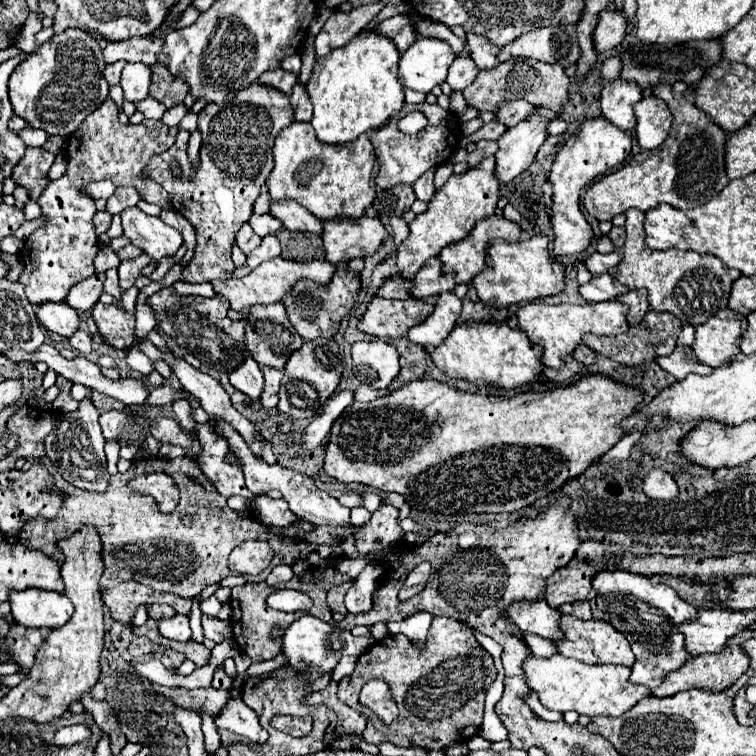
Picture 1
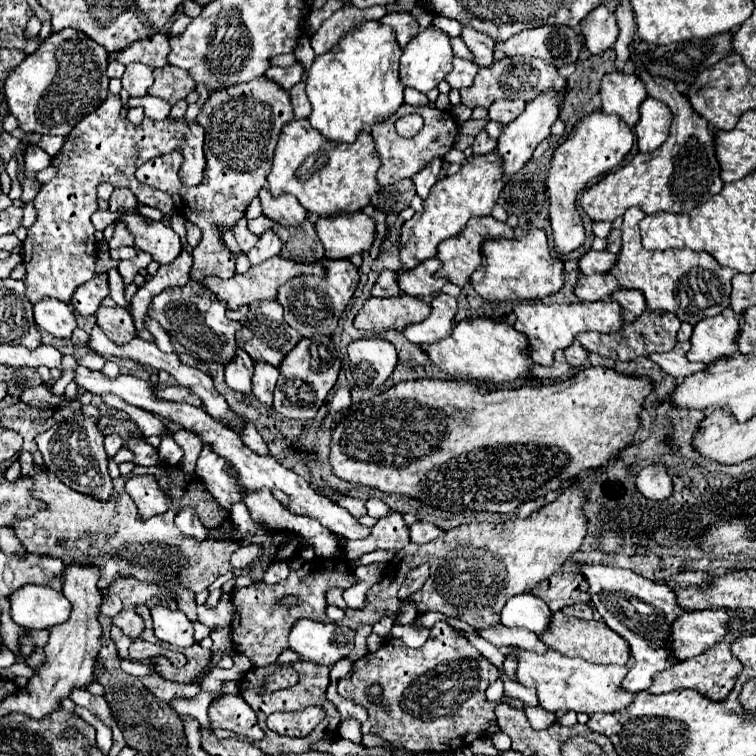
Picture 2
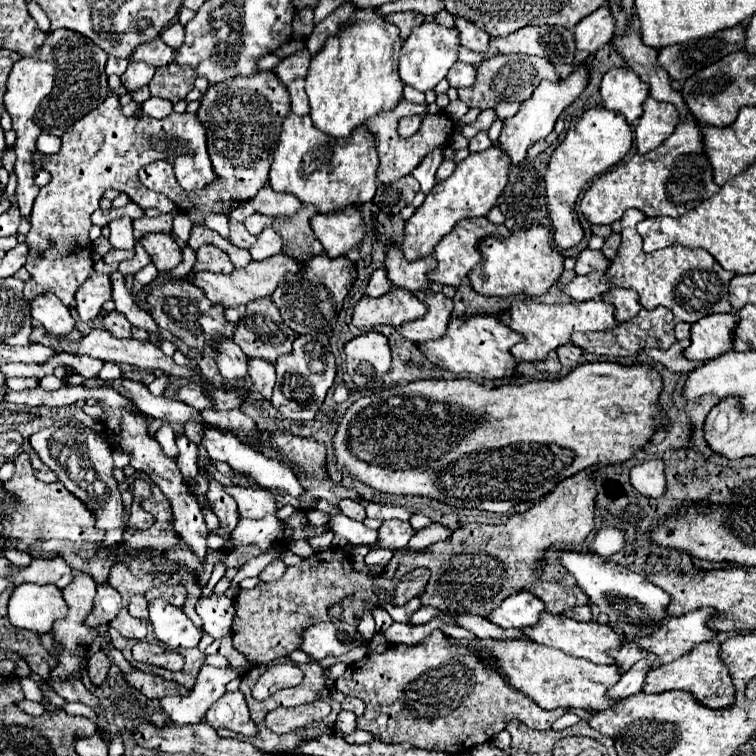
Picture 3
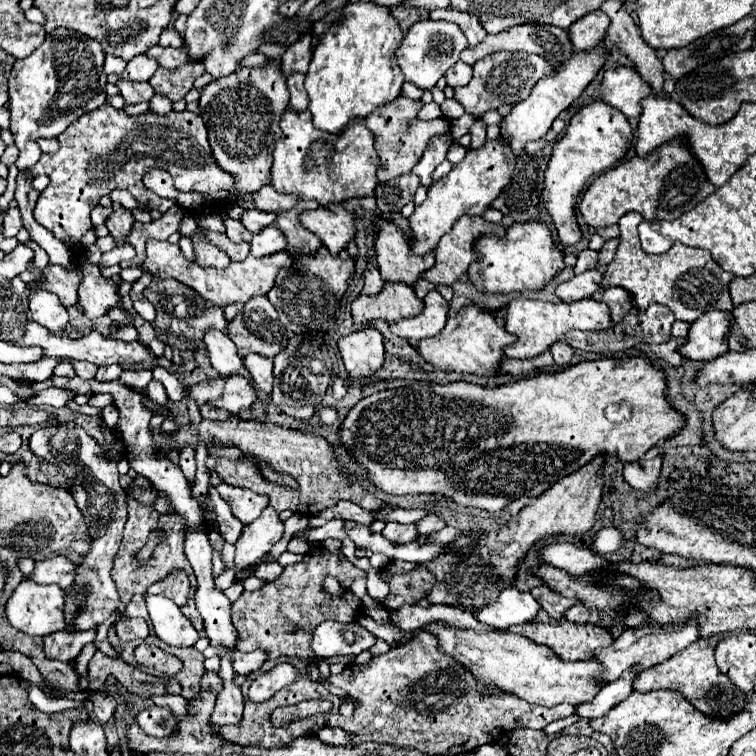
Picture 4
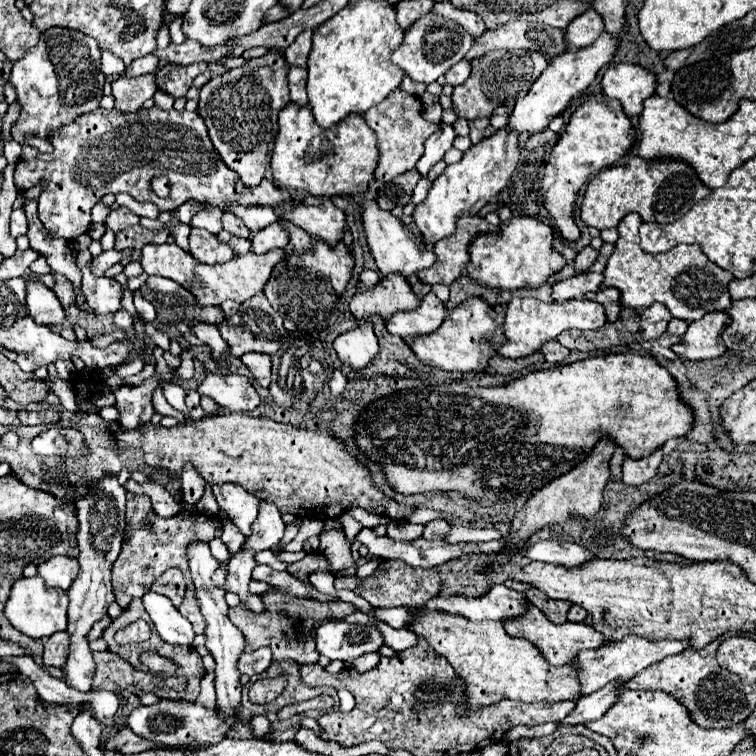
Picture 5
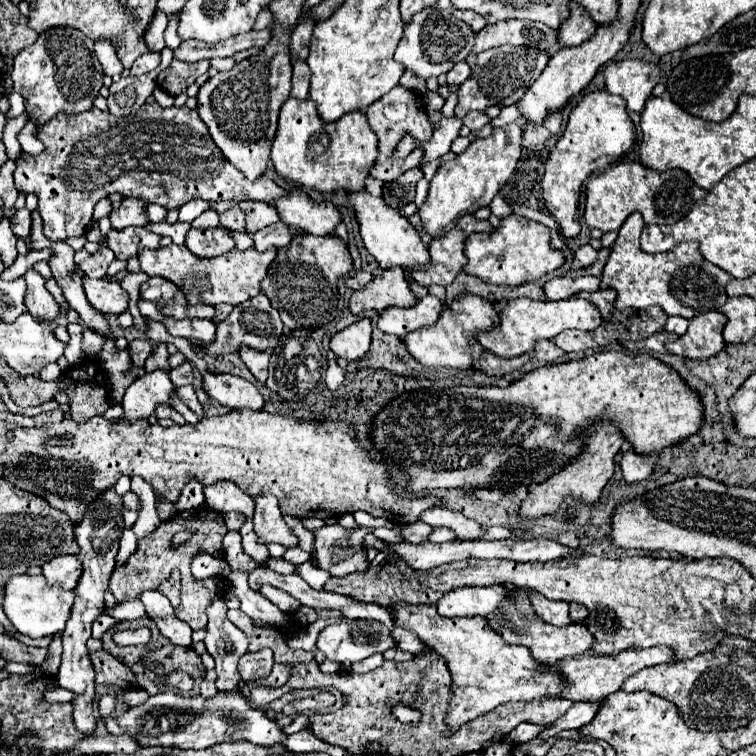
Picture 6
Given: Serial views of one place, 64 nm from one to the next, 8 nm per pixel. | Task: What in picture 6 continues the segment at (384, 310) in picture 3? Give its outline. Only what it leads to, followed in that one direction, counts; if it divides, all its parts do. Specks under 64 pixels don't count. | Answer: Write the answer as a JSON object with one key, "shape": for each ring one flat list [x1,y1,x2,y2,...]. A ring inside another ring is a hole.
{"shape":[[390,268,388,272,380,270,374,280,352,294,350,298,350,312,362,314,364,310,376,310,384,312,390,306,414,306,416,296,410,290,410,284,406,282,402,268]]}

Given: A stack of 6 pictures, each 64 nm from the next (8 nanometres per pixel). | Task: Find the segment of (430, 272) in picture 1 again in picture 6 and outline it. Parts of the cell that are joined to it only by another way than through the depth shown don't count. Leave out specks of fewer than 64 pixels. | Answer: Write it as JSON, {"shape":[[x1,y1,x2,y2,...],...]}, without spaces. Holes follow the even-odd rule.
{"shape":[[366,190,350,194,350,202,354,204,356,218,360,222,362,242,364,242,366,250,376,258,376,262,380,264,382,270,400,266,400,268,412,272,412,270,422,270,422,268,428,268,430,266,432,260,430,260,428,248,424,246,422,238,412,228,412,224,404,216,398,214,398,210,388,208,382,198,370,196]]}

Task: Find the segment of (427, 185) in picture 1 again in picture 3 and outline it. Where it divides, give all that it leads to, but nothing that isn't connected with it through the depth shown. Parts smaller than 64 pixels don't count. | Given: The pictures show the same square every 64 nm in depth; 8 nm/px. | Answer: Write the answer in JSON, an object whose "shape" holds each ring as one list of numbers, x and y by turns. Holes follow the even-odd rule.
{"shape":[[434,152,432,156,426,156,424,164,416,172,412,172,412,176,420,182,420,190,424,194,428,194,436,184,436,170,440,164,442,164,442,152]]}

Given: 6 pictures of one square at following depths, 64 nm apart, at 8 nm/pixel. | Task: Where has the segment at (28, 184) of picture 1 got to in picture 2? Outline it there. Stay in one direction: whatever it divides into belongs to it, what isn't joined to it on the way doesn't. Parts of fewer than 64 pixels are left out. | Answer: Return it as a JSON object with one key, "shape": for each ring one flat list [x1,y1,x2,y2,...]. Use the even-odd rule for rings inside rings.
{"shape":[[28,146,24,152,24,176,28,180,36,180,36,174,52,164,52,156,46,154,38,146]]}

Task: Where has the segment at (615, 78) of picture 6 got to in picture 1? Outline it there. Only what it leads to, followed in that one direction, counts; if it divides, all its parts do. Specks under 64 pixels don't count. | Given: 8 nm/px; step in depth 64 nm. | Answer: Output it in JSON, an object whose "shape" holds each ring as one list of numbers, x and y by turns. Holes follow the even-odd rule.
{"shape":[[614,80,602,88,602,116,620,130,632,132,636,126,632,104,640,98,642,92,636,84,620,84,620,80]]}

